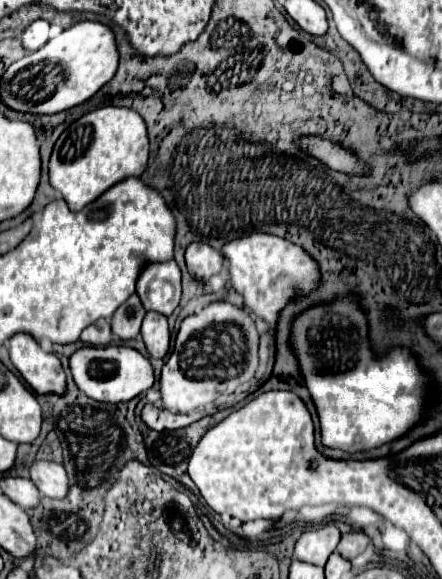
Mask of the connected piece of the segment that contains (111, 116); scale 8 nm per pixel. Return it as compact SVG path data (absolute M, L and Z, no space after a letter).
M114 105L94 109L58 137L50 157L50 185L64 195L72 211L80 211L124 177L142 175L148 151L146 123L134 109Z

